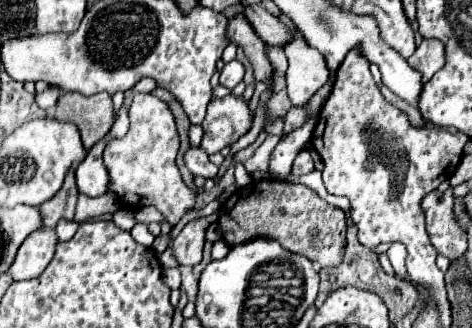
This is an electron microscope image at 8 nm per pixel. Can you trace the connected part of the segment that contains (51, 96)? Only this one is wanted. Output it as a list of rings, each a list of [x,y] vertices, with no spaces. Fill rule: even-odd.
[[[48,86],[42,94],[38,94],[36,96],[36,102],[38,102],[38,106],[40,108],[44,108],[44,110],[48,110],[48,108],[54,108],[56,106],[56,102],[58,102],[58,96],[62,94],[62,90],[60,88],[52,88],[52,86]]]

